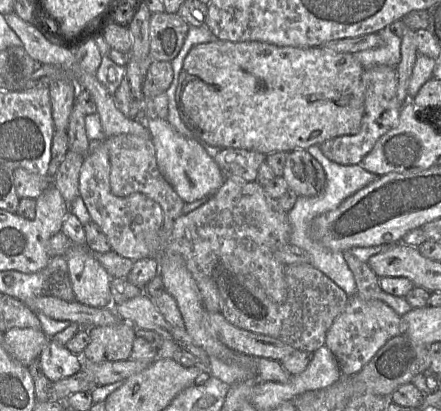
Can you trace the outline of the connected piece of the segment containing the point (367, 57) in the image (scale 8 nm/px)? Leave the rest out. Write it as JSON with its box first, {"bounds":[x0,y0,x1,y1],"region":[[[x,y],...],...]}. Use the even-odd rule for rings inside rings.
{"bounds":[351,27,402,69],"region":[[[387,27],[378,33],[382,37],[381,46],[351,54],[364,69],[378,65],[397,67],[401,60],[402,37],[394,35]]]}

